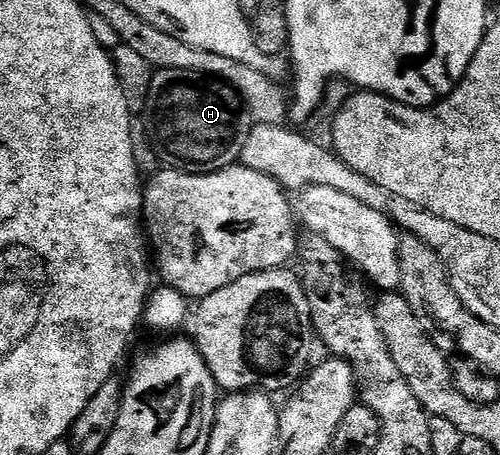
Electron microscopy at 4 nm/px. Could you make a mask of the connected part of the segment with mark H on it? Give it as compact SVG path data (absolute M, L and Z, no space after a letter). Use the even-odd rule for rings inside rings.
M159 70L155 73L152 88L148 92L144 121L147 122L145 125L148 127L150 145L154 147L163 167L185 170L187 174L211 174L235 165L241 159L246 139L242 114L244 118L242 99L225 82L183 70Z

